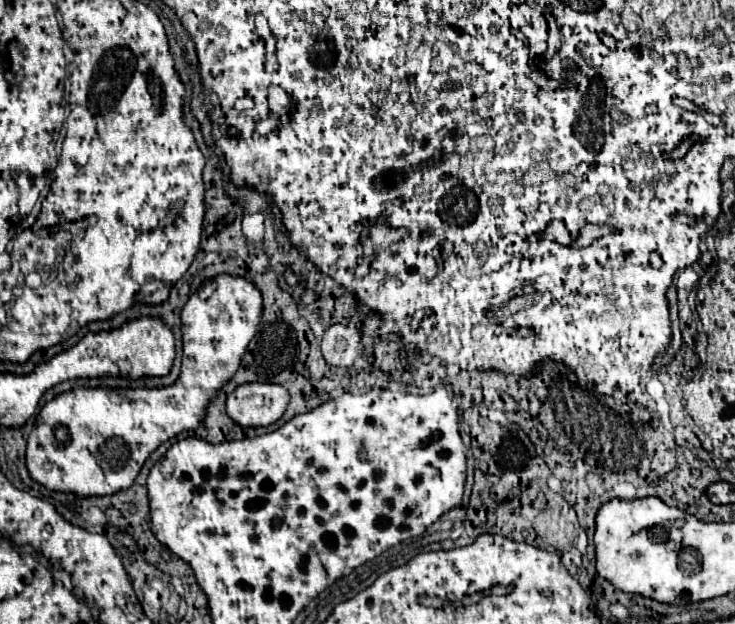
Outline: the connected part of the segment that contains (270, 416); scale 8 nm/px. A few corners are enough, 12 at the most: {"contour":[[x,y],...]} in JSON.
{"contour":[[246,383],[226,413],[242,429],[268,427],[290,395],[280,385]]}

